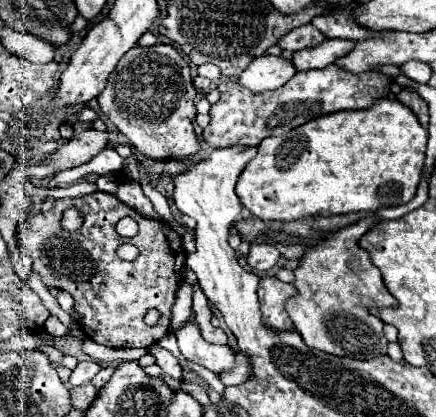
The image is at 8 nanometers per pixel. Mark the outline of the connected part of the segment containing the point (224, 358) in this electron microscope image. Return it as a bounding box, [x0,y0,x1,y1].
[175,324,235,374]

